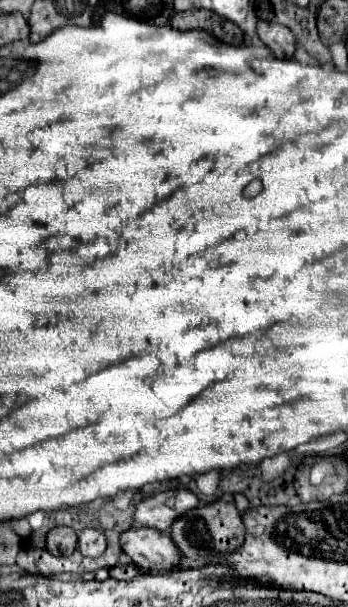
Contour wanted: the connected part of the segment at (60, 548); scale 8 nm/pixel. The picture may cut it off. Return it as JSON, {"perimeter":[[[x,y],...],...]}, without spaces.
{"perimeter":[[[56,526],[46,536],[46,550],[54,556],[70,556],[76,548],[76,532],[68,526]]]}

